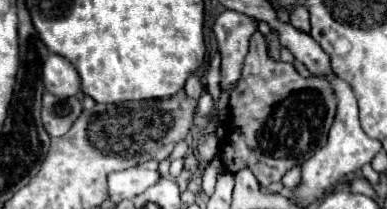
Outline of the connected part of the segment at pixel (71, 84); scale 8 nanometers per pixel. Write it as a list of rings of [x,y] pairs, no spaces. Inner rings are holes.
[[[49,54],[43,64],[43,84],[47,92],[53,92],[61,98],[75,96],[81,90],[81,80],[73,64],[57,54]]]

